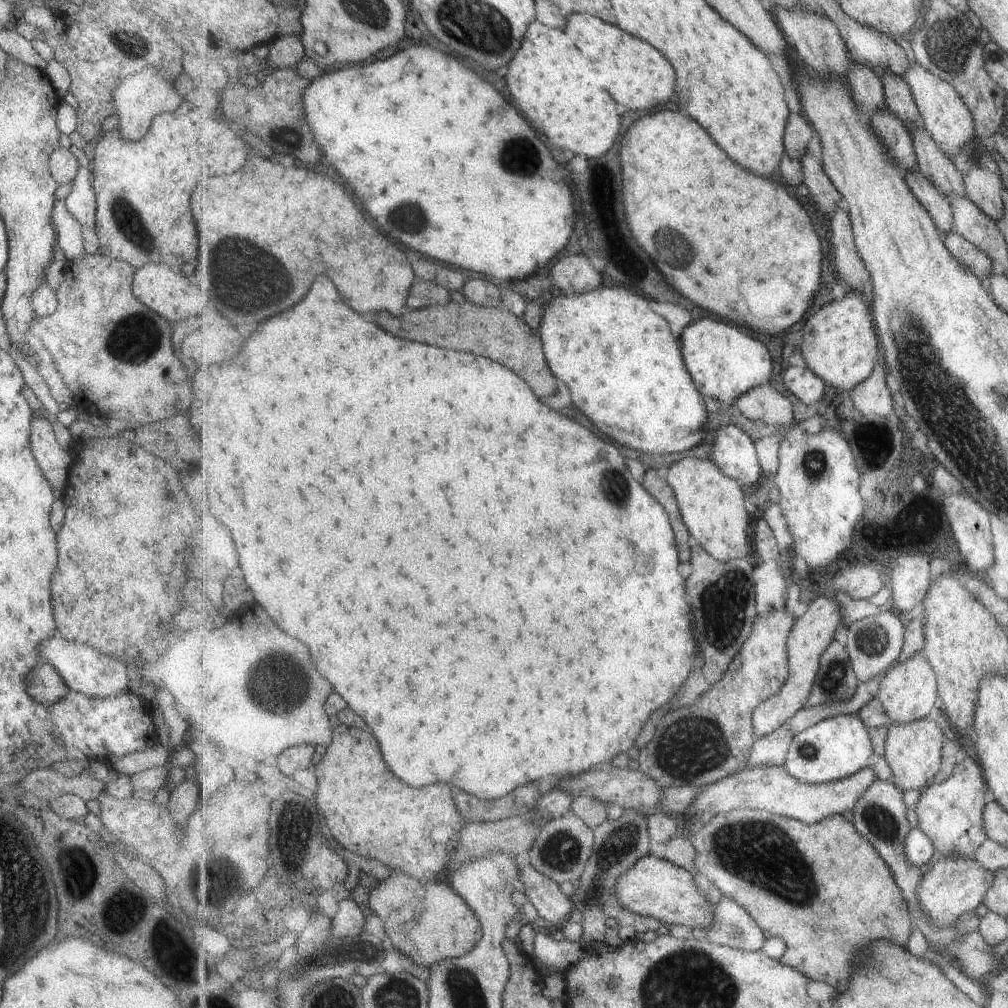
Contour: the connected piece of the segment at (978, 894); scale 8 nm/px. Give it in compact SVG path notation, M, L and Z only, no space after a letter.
M941 856L936 861L929 872L924 874L918 895L924 913L938 927L946 929L965 913L974 911L979 904L984 904L989 885L992 884L992 873L982 869L973 858Z

